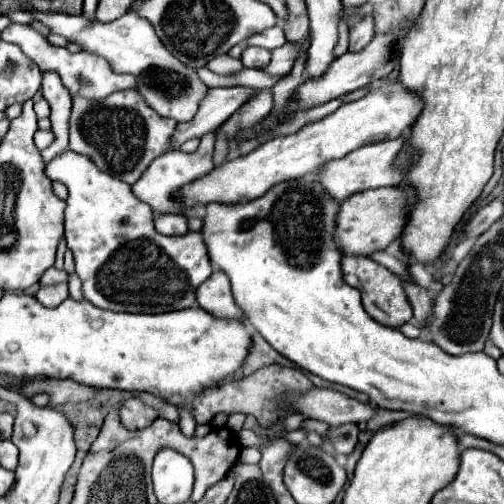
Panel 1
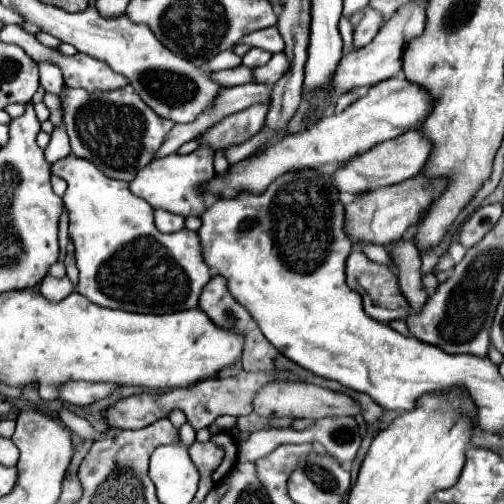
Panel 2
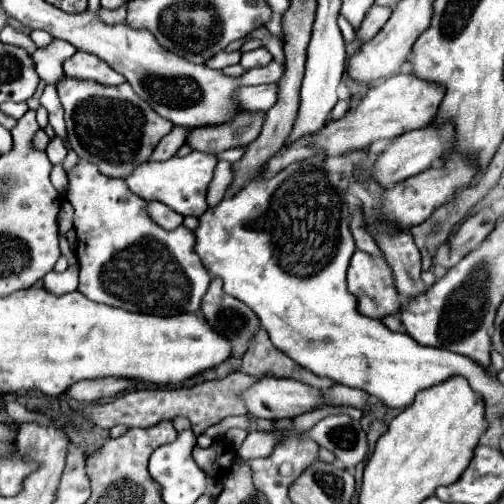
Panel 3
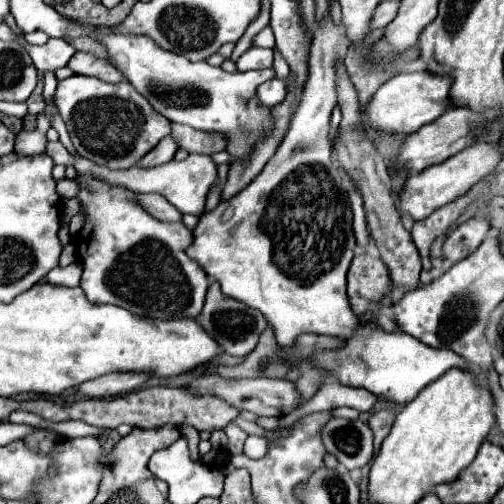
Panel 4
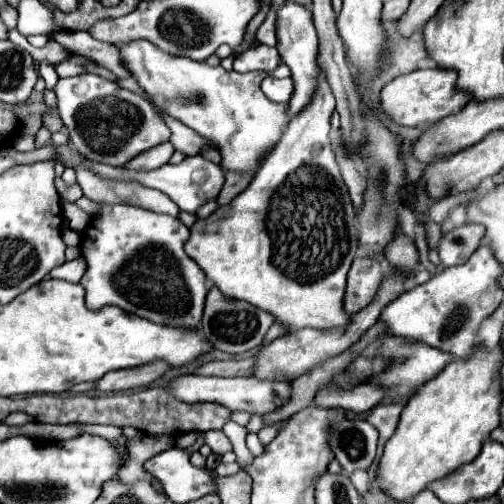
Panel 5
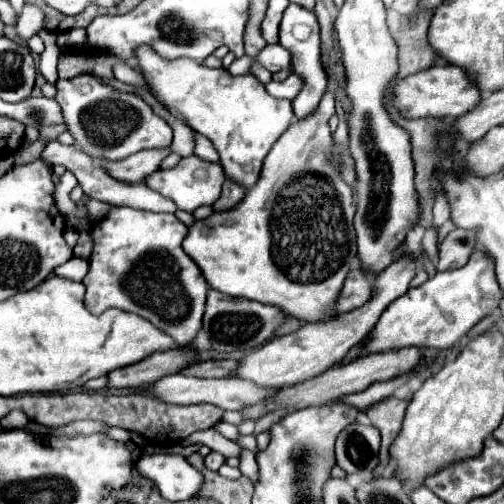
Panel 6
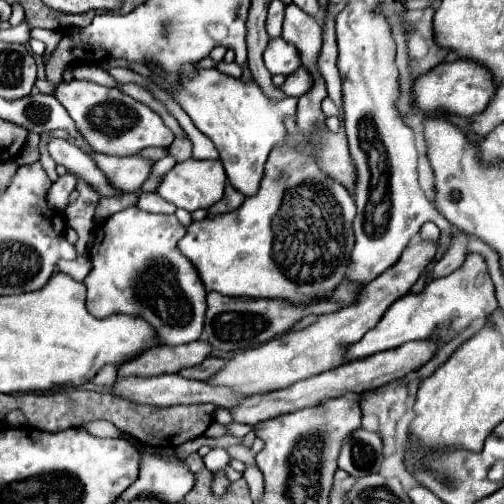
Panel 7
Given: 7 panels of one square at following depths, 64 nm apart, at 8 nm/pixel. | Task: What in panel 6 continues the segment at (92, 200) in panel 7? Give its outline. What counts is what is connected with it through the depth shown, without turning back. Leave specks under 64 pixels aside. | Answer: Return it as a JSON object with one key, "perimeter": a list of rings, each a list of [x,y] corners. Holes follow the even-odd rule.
{"perimeter":[[[80,230],[80,240],[78,244],[74,246],[74,256],[80,256],[80,258],[88,258],[92,252],[92,238],[86,230]]]}

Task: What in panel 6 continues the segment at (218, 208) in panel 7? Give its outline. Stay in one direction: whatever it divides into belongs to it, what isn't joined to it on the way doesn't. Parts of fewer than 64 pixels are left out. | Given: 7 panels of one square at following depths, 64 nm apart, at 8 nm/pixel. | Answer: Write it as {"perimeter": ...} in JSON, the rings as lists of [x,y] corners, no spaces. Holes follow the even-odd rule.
{"perimeter":[[[226,180],[224,182],[224,188],[222,188],[222,194],[220,198],[212,204],[214,210],[226,210],[226,208],[232,208],[238,200],[242,200],[242,196],[246,194],[246,188],[234,180]]]}

